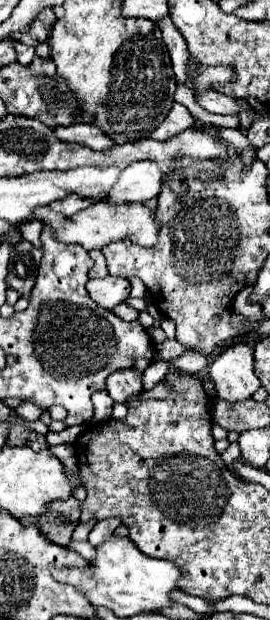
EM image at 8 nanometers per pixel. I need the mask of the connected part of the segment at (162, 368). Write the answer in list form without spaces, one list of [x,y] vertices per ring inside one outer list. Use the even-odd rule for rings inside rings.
[[[165,361],[151,363],[143,374],[143,389],[151,390],[162,381],[170,371],[170,364]]]

